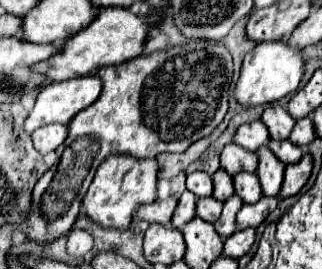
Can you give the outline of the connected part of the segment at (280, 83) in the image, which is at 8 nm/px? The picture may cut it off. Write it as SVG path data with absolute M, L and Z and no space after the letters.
M272 41L272 43L258 43L242 63L240 79L234 89L234 97L240 107L250 109L258 105L268 105L272 101L278 101L298 89L298 83L304 75L304 59L300 51L286 47L282 41Z

